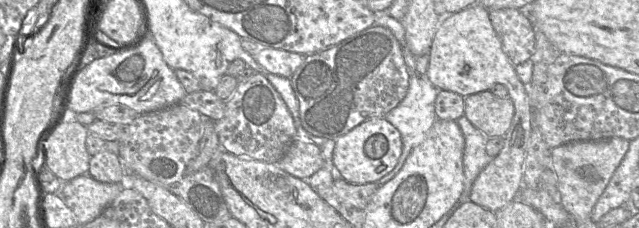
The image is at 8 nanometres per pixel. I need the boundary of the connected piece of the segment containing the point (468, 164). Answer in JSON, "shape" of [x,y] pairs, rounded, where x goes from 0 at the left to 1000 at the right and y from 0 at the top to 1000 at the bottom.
{"shape":[[[726,504],[714,535],[728,614],[725,684],[726,833],[717,882],[717,895],[723,895],[736,882],[736,842],[743,785],[770,693],[759,658],[761,623],[767,601],[745,561]]]}

